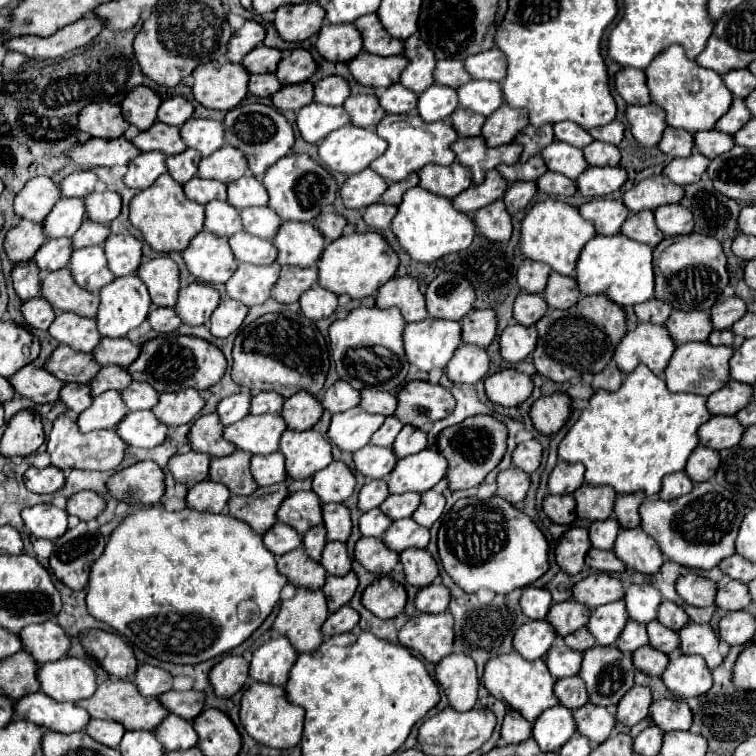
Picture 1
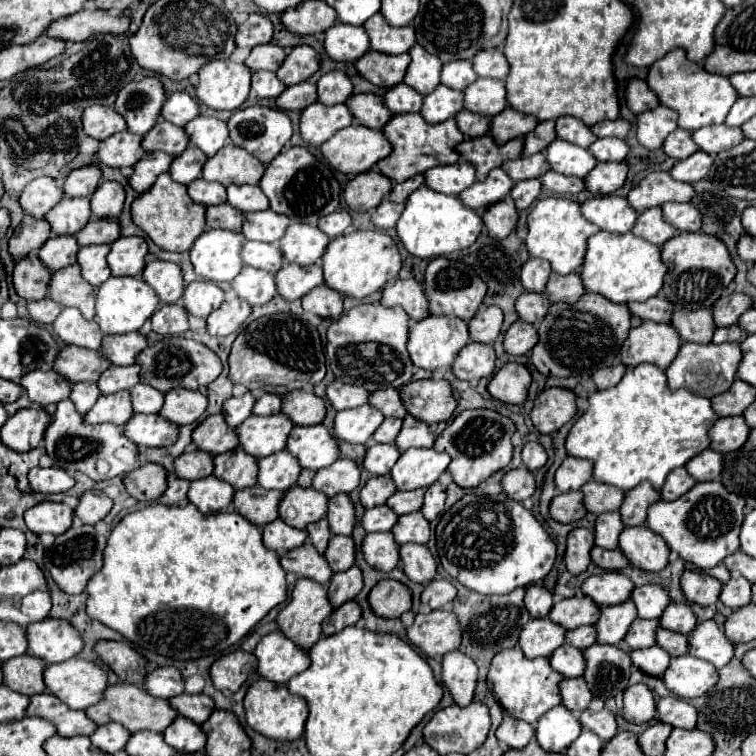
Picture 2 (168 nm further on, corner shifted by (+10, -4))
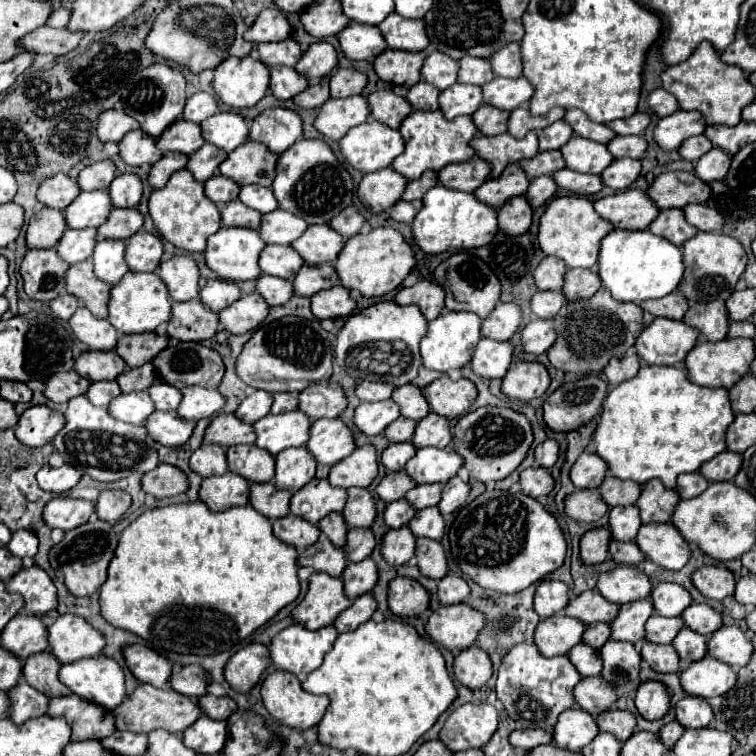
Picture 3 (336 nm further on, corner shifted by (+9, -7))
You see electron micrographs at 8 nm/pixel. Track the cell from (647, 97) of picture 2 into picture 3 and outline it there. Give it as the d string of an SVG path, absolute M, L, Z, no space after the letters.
M657 88L649 94L649 108L657 114L657 116L669 116L673 112L679 110L679 102L675 98L671 98L671 94L663 88Z

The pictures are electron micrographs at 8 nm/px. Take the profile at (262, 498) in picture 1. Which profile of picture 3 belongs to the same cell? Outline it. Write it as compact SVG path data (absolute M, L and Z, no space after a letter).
M251 484L251 506L269 520L277 520L289 514L289 500L293 492L277 490L275 484Z

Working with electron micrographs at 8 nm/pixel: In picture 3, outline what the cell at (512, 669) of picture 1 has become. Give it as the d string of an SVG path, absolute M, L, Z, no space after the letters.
M519 644L515 646L507 658L503 658L499 674L513 686L521 686L529 700L523 700L523 720L519 720L521 728L531 728L531 726L539 726L543 730L547 730L549 734L553 732L557 718L561 712L569 710L575 704L573 698L573 688L581 682L581 674L577 672L577 668L571 664L569 656L553 656L553 658L545 658L535 644Z

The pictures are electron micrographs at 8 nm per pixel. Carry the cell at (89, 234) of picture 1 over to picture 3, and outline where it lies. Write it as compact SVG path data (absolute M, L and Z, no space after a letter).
M115 208L111 218L97 228L97 240L101 238L115 238L115 240L129 240L137 234L143 226L143 214L137 208Z

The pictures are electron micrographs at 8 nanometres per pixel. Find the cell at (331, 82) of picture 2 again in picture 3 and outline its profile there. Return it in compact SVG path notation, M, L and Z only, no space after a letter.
M339 68L331 74L331 98L347 98L361 94L367 86L367 76L355 68Z

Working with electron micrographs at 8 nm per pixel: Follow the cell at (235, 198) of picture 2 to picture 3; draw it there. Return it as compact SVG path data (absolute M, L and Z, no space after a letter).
M255 184L253 186L243 186L241 194L239 194L239 200L243 204L247 204L249 208L259 210L263 214L273 212L273 210L279 208L279 202L277 202L273 190L265 188L265 186L255 186Z

